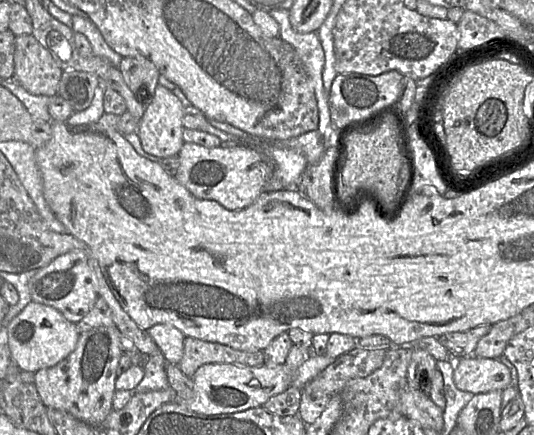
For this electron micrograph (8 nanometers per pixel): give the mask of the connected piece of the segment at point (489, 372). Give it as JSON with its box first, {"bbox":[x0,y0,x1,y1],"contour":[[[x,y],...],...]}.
{"bbox":[453,356,511,395],"contour":[[[467,356],[456,361],[453,380],[458,389],[476,395],[508,388],[511,373],[499,359]]]}

